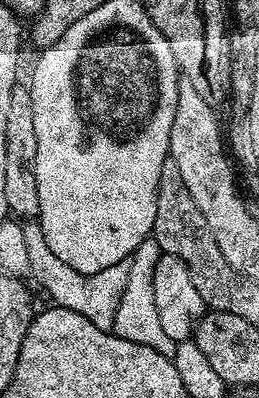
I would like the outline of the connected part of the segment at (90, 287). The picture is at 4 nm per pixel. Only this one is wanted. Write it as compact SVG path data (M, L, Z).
M30 220L23 225L24 242L28 249L29 275L35 282L47 292L57 307L73 310L83 314L94 325L111 331L115 322L116 307L120 298L127 288L128 275L131 270L130 260L122 260L105 270L97 271L96 274L84 275L78 270L72 270L56 254L48 248L48 242L44 239L44 232L41 224Z

